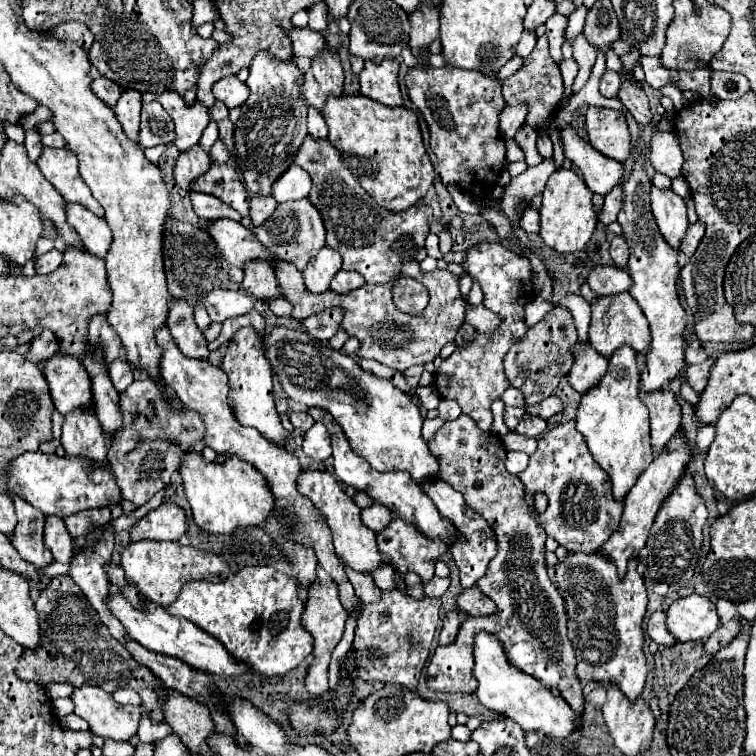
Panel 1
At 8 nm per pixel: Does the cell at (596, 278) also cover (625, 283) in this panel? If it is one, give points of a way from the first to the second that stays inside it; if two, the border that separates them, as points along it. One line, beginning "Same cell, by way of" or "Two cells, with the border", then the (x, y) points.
Same cell, by way of (611, 273)

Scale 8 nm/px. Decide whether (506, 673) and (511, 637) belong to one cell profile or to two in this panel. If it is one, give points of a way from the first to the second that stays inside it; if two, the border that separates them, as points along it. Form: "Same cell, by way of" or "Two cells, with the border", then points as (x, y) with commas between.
Two cells, with the border (485, 631), (498, 636), (506, 651), (508, 660), (516, 668), (534, 676), (534, 678)

